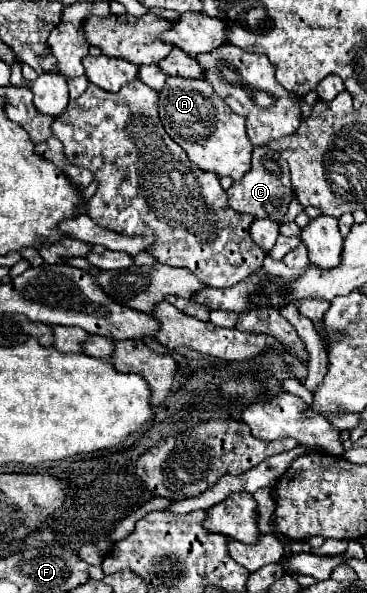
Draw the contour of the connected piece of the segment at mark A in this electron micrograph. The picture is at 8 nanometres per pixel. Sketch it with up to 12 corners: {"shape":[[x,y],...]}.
{"shape":[[170,77],[160,119],[202,171],[250,169],[246,117],[204,79]]}

